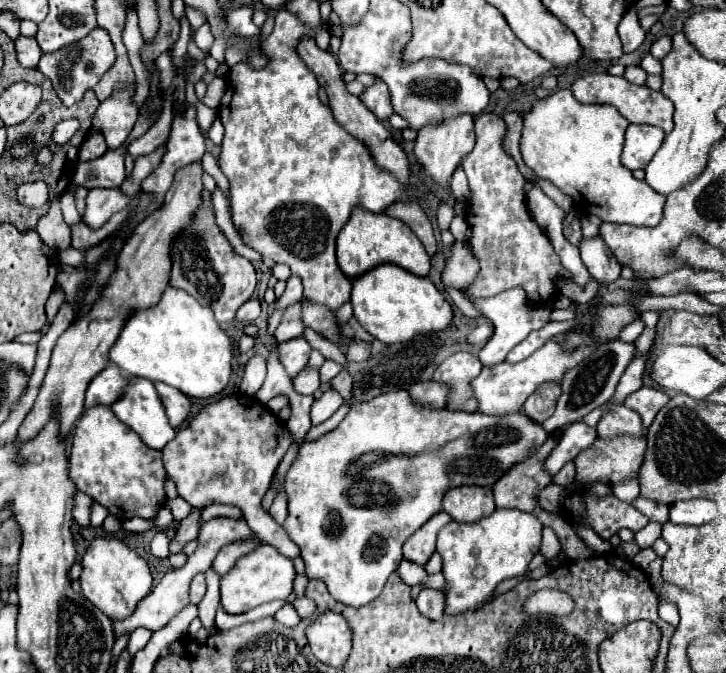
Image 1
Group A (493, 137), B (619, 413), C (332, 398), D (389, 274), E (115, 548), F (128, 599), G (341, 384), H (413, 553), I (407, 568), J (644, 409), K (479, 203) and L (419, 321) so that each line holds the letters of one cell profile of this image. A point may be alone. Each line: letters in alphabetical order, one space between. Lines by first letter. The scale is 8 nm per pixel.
A K
B
C
D L
E F
G
H
I
J

